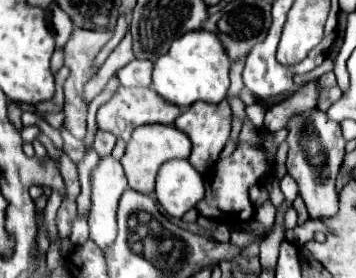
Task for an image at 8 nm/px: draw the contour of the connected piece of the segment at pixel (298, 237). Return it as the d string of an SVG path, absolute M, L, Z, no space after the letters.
M309 219L303 225L297 225L294 229L289 229L285 233L285 239L303 246L306 242L313 239L315 232L327 234L330 230L319 220Z

